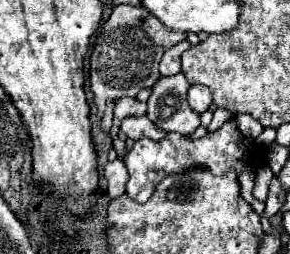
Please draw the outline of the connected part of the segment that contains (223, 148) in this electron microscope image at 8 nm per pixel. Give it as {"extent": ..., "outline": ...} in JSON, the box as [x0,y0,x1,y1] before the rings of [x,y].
{"extent":[124,120,266,204],"outline":[[[230,120],[216,132],[206,134],[198,140],[190,140],[188,136],[182,136],[182,134],[166,134],[166,138],[162,138],[158,142],[150,140],[150,138],[136,140],[134,148],[128,152],[128,156],[124,160],[126,168],[130,172],[130,178],[126,184],[126,194],[132,200],[136,200],[138,204],[142,204],[152,196],[158,182],[162,182],[170,174],[180,174],[190,168],[206,168],[214,176],[226,174],[230,170],[234,170],[236,176],[240,176],[244,170],[250,170],[256,174],[256,170],[266,164],[266,148],[258,146],[258,144],[248,148],[248,146],[240,144],[238,138],[240,138],[238,124],[236,124],[236,120]]]}

